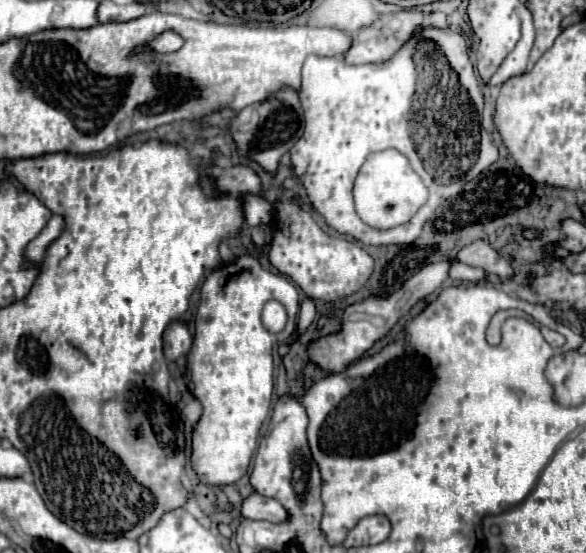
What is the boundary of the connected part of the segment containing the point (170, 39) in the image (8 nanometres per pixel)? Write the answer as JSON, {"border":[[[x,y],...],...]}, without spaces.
{"border":[[[166,31],[152,40],[150,48],[160,50],[160,52],[174,52],[174,50],[178,50],[182,44],[184,44],[184,40],[182,40],[178,34],[172,31]]]}

